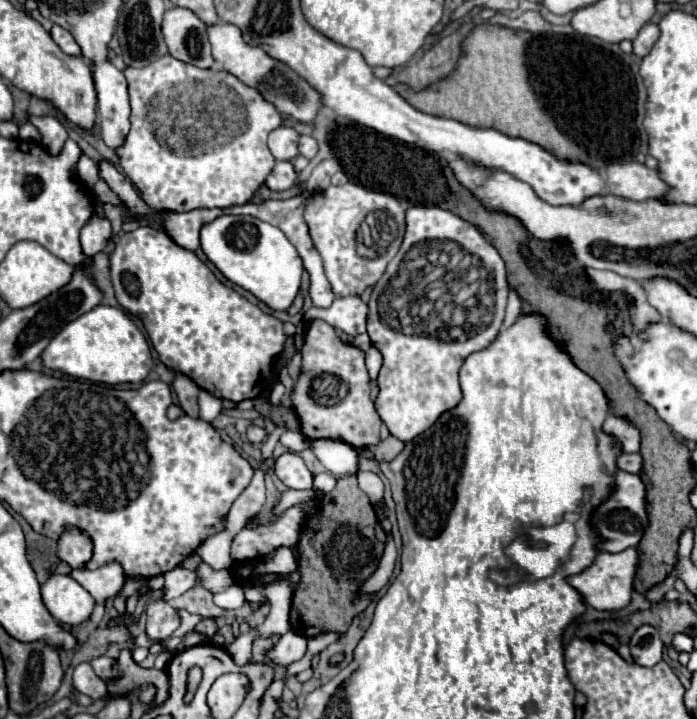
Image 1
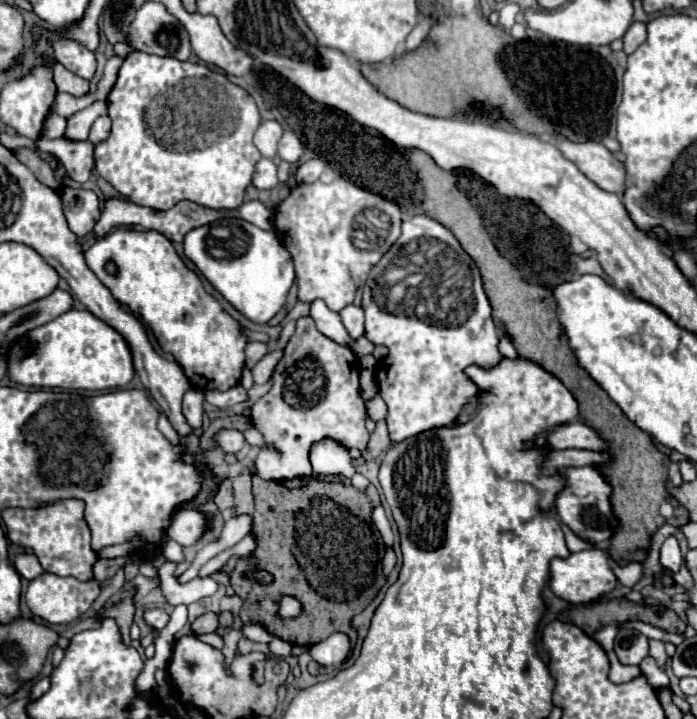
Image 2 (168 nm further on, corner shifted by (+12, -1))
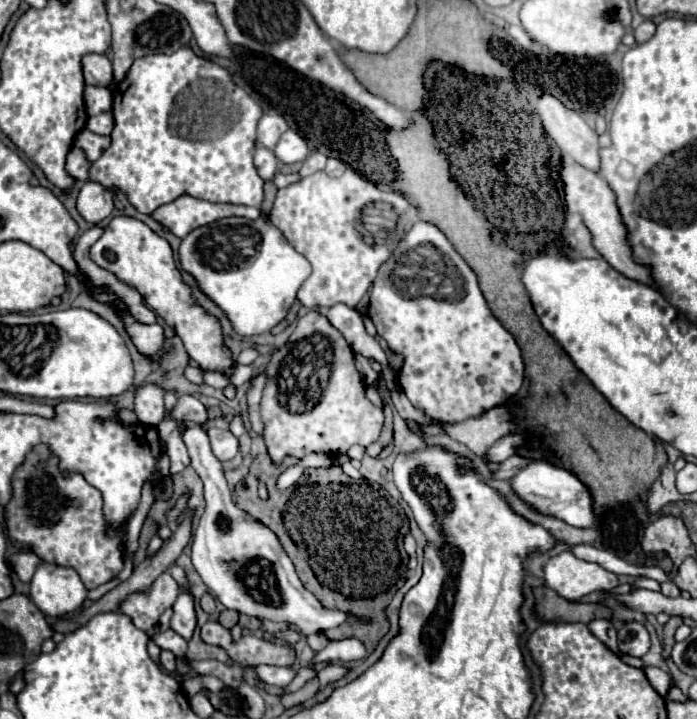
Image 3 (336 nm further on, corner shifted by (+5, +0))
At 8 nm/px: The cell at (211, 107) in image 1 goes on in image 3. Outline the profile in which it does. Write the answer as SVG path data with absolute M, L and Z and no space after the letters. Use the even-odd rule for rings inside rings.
M189 45L171 55L159 53L137 59L127 77L113 89L113 115L115 129L111 133L111 147L91 165L91 179L119 189L139 213L151 215L157 207L181 195L213 203L261 207L265 181L255 171L253 153L255 129L263 109L233 83L223 67L195 55Z

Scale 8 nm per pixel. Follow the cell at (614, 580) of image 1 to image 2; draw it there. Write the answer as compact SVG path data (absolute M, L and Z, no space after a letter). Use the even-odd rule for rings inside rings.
M588 548L582 552L574 552L570 554L566 560L554 558L550 562L550 590L560 596L562 600L570 602L570 604L588 604L598 600L600 596L612 592L616 588L616 576L612 572L612 564L610 564L610 554L606 548Z

